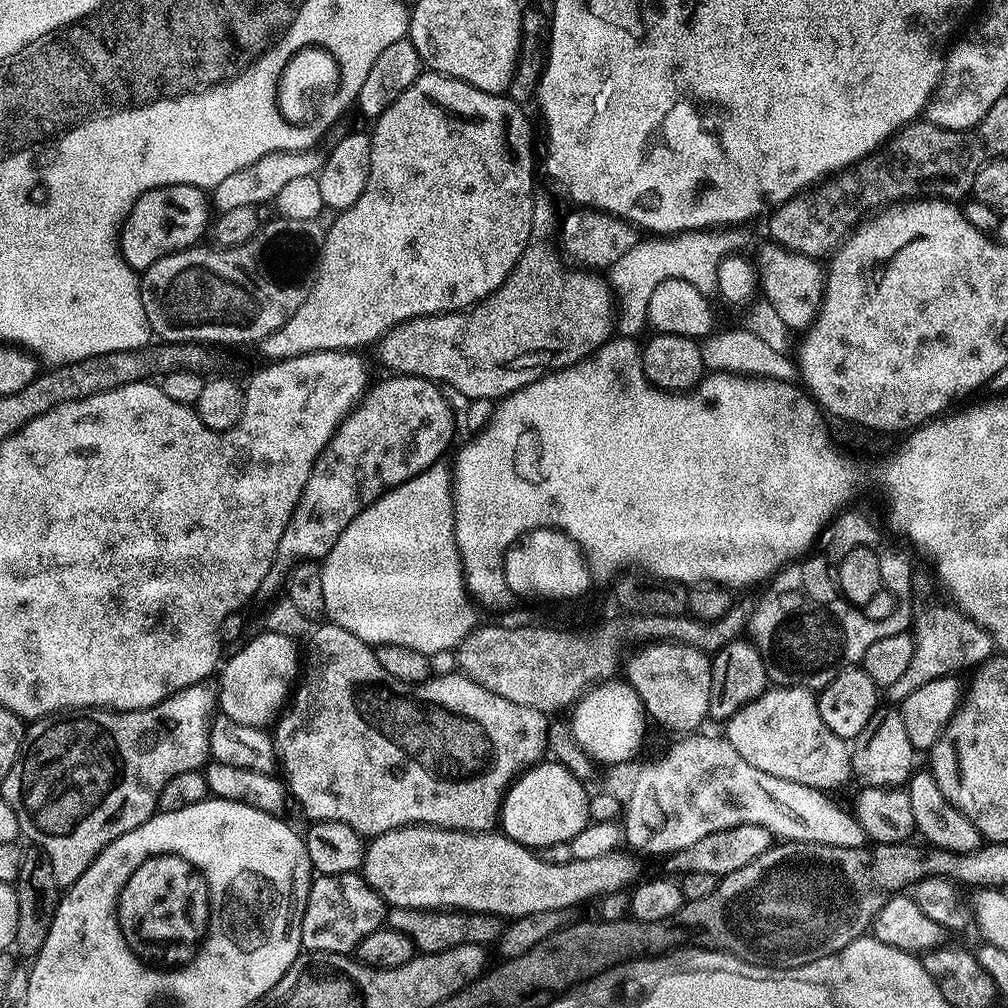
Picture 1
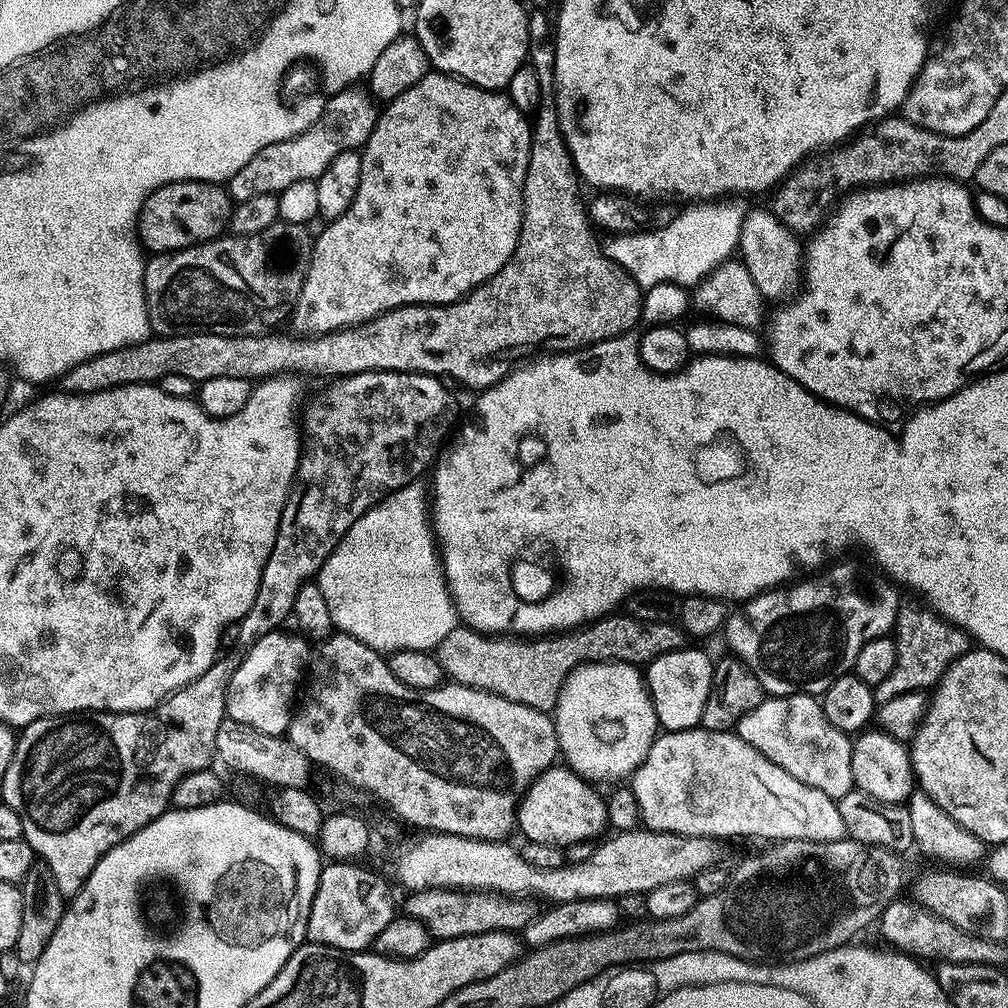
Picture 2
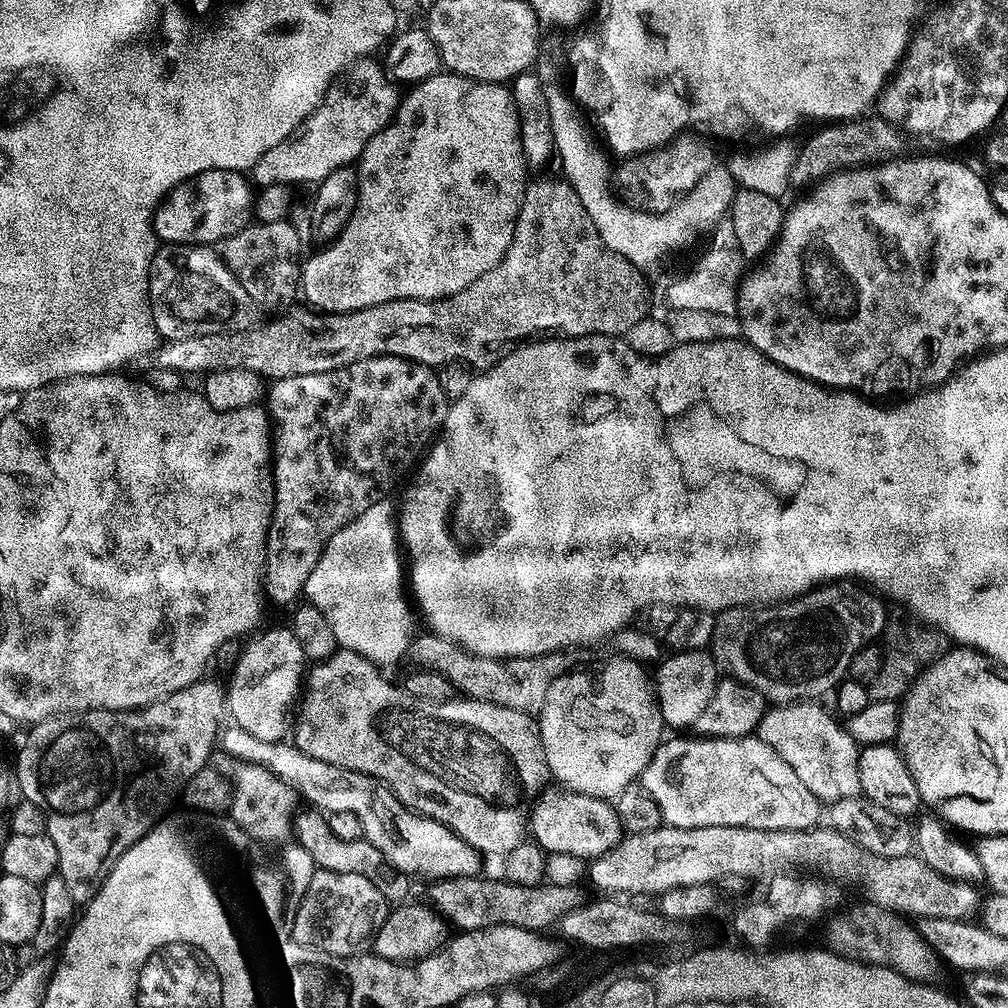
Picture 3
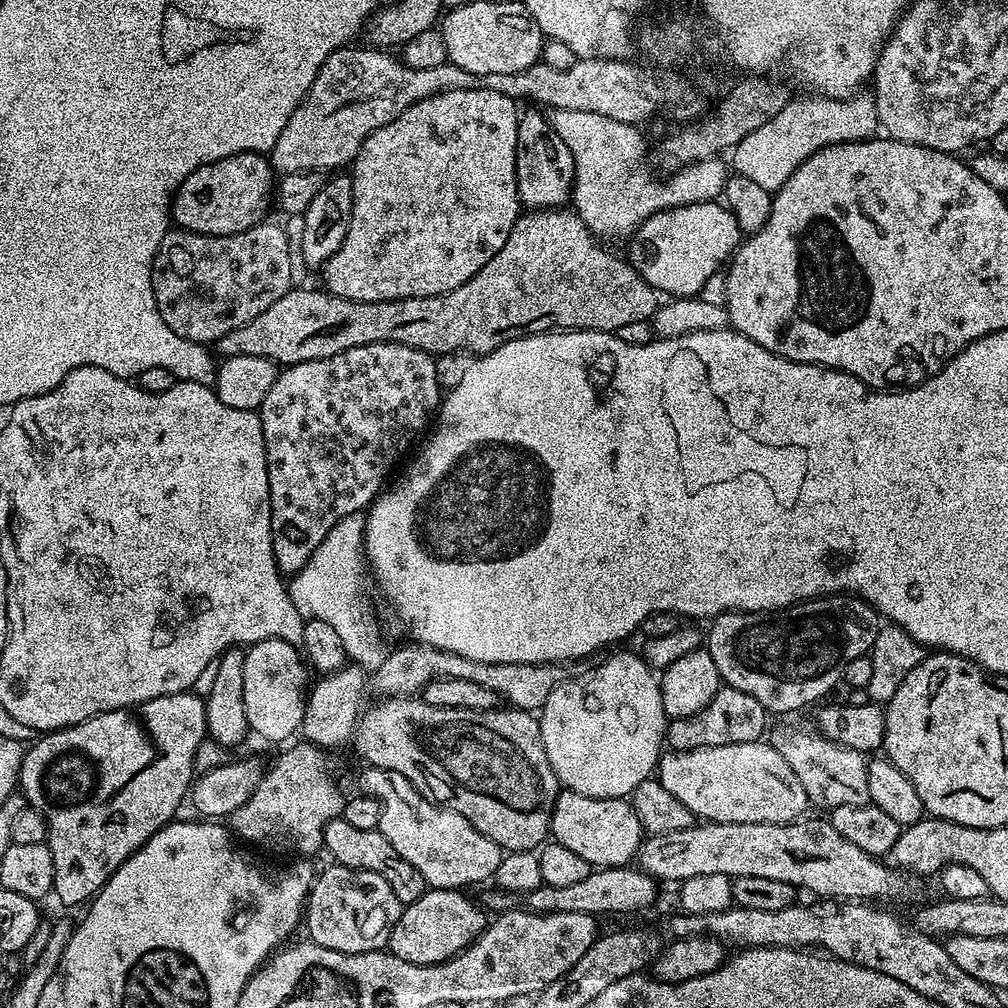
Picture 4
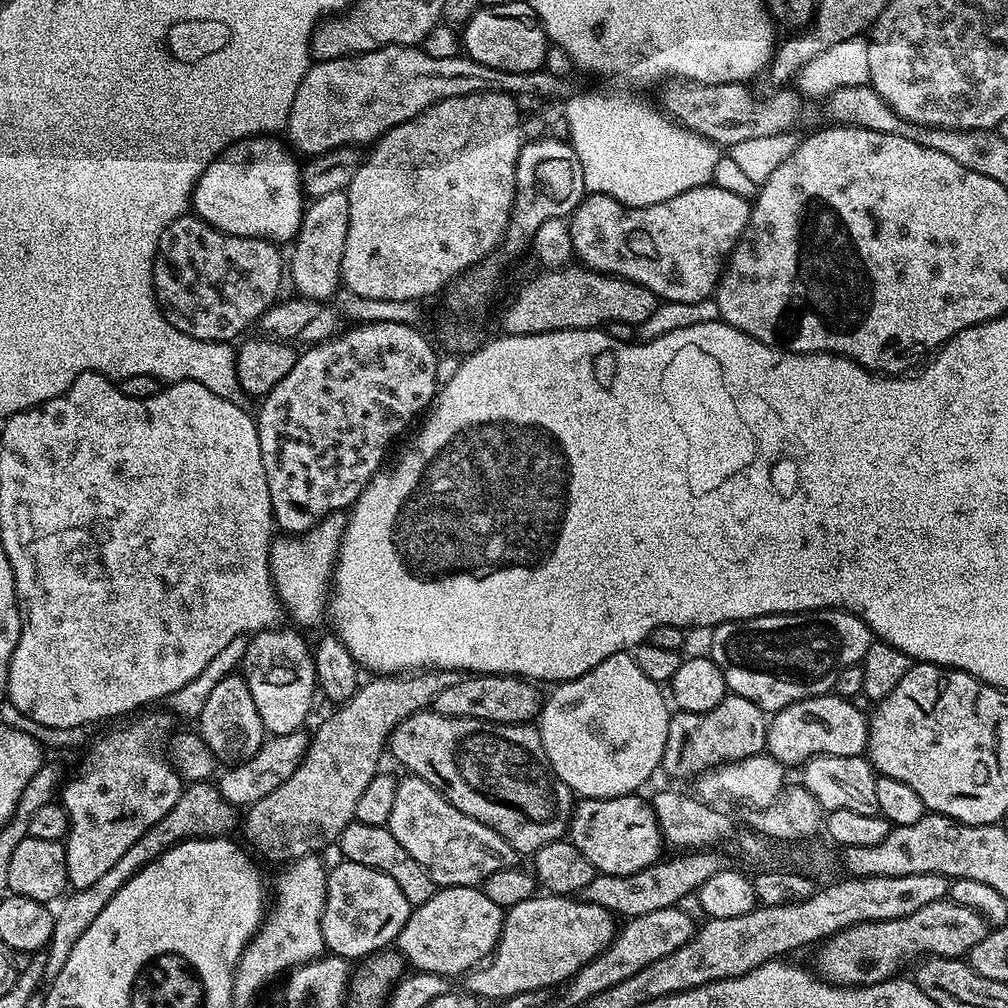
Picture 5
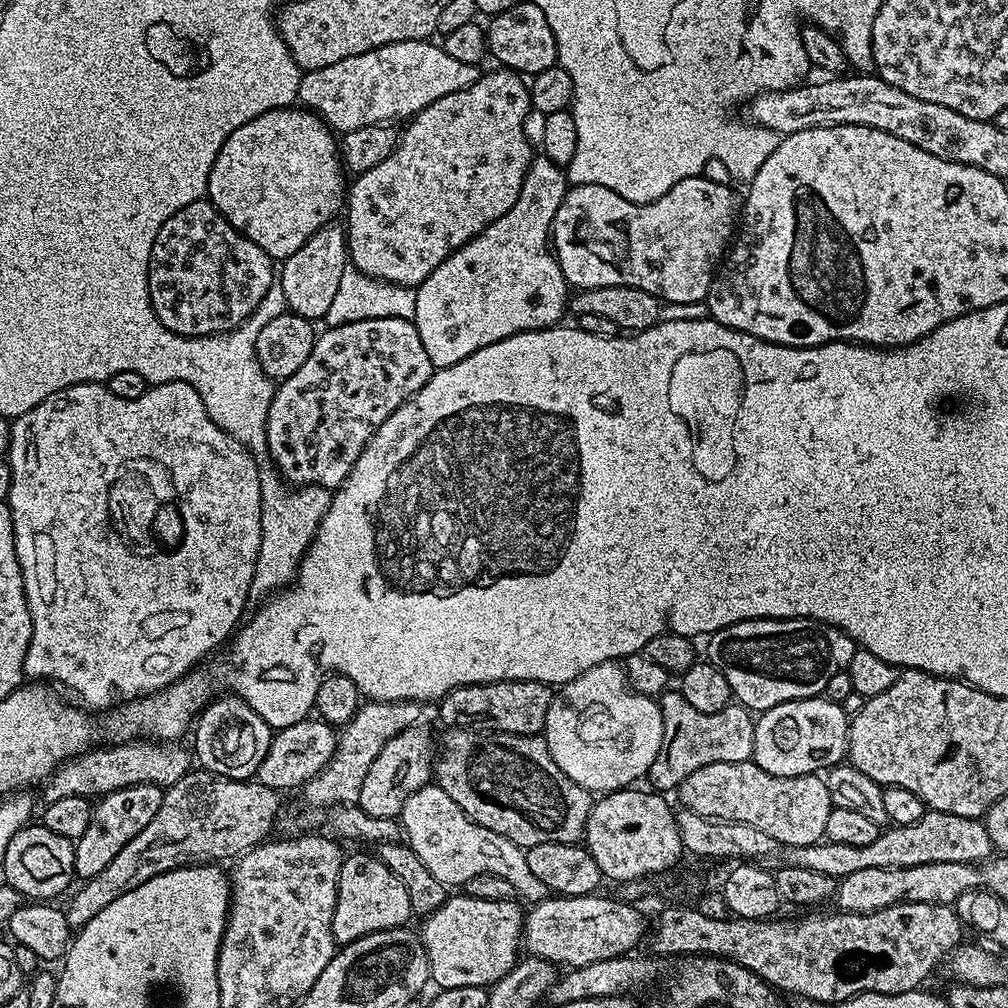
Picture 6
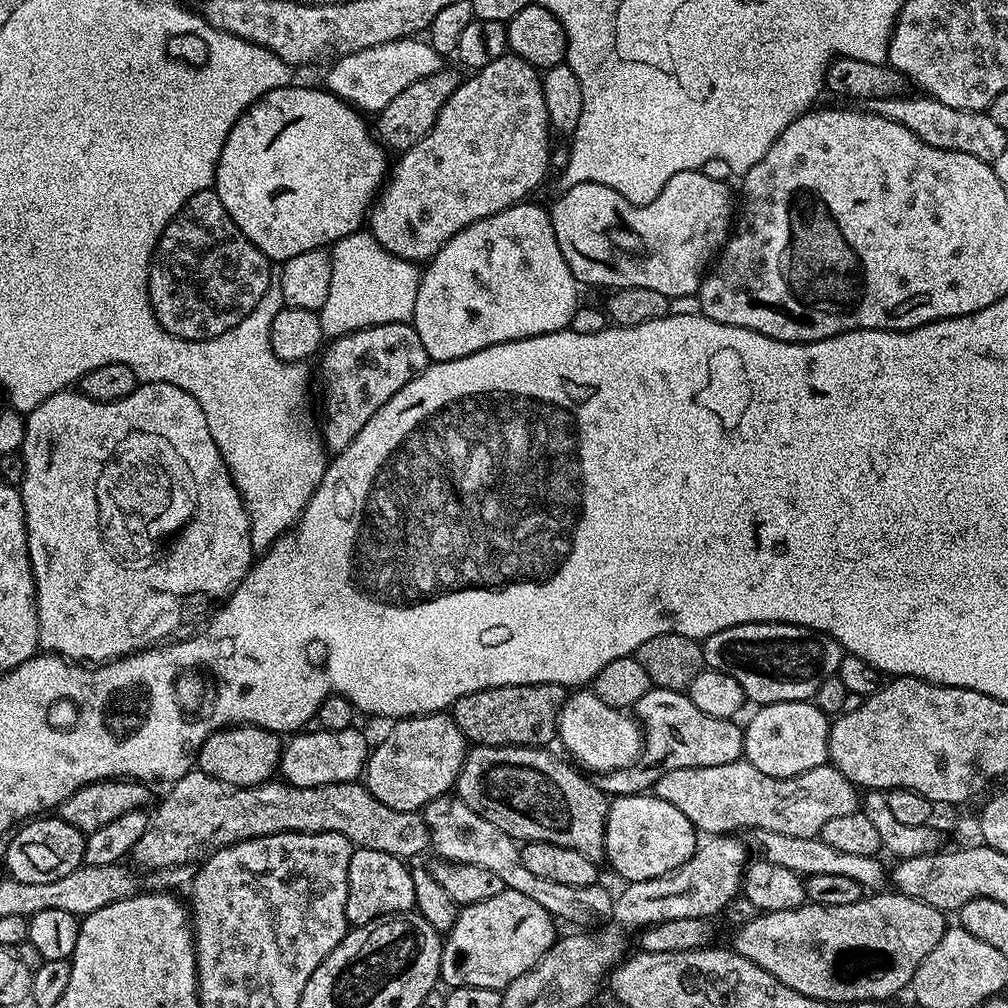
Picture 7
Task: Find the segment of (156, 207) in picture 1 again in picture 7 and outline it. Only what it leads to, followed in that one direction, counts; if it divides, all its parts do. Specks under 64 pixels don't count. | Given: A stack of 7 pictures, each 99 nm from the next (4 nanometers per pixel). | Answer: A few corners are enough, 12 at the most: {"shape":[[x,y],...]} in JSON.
{"shape":[[320,86],[240,115],[214,190],[269,260],[361,231],[389,153]]}

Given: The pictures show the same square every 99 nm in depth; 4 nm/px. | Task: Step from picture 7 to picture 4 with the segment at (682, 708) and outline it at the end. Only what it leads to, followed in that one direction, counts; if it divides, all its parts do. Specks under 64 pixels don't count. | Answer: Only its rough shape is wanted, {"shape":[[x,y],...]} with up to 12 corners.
{"shape":[[722,686],[698,714],[672,720],[666,744],[689,752],[755,744],[769,713]]}

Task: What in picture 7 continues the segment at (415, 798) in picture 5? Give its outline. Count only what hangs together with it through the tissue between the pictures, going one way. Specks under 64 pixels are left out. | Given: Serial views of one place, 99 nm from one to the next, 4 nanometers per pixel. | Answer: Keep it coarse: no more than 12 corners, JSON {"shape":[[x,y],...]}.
{"shape":[[455,795],[422,809],[431,851],[483,866],[557,921],[592,926],[614,903],[522,866],[521,845]]}

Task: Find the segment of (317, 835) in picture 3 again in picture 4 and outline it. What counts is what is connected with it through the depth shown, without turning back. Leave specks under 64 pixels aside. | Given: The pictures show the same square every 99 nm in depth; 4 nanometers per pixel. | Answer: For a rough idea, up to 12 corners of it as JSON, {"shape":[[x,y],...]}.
{"shape":[[342,818],[324,848],[344,868],[382,874],[402,906],[430,887],[376,828]]}

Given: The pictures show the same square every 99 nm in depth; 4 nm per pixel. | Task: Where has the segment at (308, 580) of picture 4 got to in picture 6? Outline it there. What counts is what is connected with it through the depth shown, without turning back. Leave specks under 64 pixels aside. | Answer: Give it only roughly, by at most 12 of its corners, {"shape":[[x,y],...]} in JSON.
{"shape":[[261,467],[262,542],[248,591],[295,581],[332,501],[317,484]]}

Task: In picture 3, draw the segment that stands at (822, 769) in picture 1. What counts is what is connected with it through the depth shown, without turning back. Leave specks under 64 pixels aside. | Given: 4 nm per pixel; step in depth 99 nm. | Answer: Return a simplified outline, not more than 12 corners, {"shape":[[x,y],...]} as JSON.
{"shape":[[820,702],[765,711],[760,740],[822,802],[861,795],[860,748]]}

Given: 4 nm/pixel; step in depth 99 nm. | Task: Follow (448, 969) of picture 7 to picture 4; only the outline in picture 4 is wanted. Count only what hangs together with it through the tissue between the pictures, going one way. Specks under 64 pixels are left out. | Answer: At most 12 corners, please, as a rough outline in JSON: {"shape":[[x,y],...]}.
{"shape":[[429,887],[401,911],[387,951],[446,962],[483,935],[485,909]]}

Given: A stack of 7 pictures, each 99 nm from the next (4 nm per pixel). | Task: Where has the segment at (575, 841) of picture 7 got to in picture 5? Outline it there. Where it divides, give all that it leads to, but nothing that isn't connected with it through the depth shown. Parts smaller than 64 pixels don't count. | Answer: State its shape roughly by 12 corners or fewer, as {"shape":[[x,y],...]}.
{"shape":[[425,710],[390,756],[517,854],[574,793],[532,724]]}

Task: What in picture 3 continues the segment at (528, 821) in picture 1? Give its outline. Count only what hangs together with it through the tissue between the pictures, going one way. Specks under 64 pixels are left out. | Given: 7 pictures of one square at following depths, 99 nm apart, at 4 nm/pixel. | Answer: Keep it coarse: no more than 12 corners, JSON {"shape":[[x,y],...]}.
{"shape":[[549,786],[530,836],[588,862],[619,844],[609,801]]}

